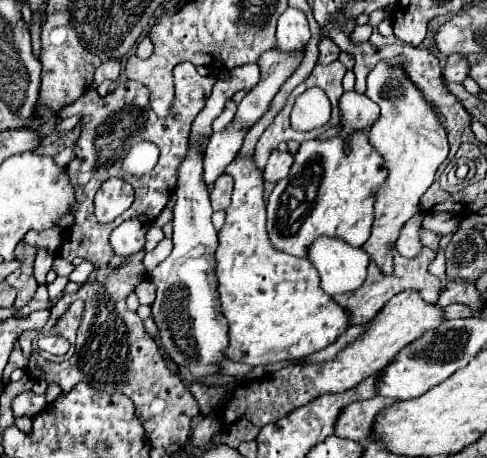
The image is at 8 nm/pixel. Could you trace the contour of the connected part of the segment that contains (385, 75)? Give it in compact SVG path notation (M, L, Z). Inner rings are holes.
M377 64L377 68L369 72L365 94L381 108L381 116L369 130L367 138L383 156L389 176L375 194L373 230L363 250L373 258L377 268L389 276L393 274L393 246L399 238L399 230L419 210L419 198L433 184L437 168L449 154L449 144L447 132L439 124L437 114L397 64Z

